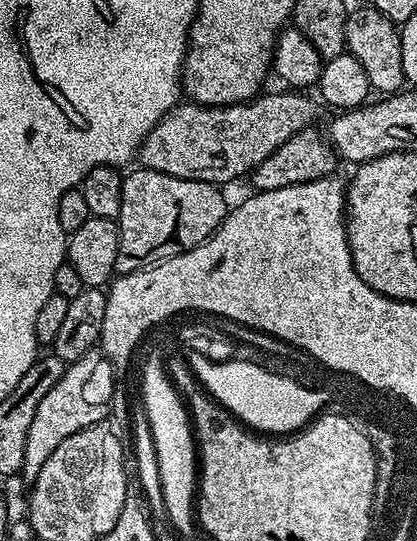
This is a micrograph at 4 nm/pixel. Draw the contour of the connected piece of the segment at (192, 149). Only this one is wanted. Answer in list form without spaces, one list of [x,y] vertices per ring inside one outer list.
[[[298,90],[282,91],[286,92],[267,91],[252,100],[244,100],[241,104],[207,106],[180,102],[171,112],[164,114],[164,118],[160,118],[160,122],[156,122],[154,129],[144,138],[144,142],[138,147],[137,163],[160,174],[172,174],[172,178],[188,178],[219,186],[226,186],[229,180],[234,180],[237,176],[245,177],[253,172],[256,166],[260,166],[260,162],[264,162],[268,154],[284,146],[284,142],[288,142],[292,134],[315,123],[314,119],[318,116],[320,104],[313,95],[310,97],[310,94],[303,94]]]

